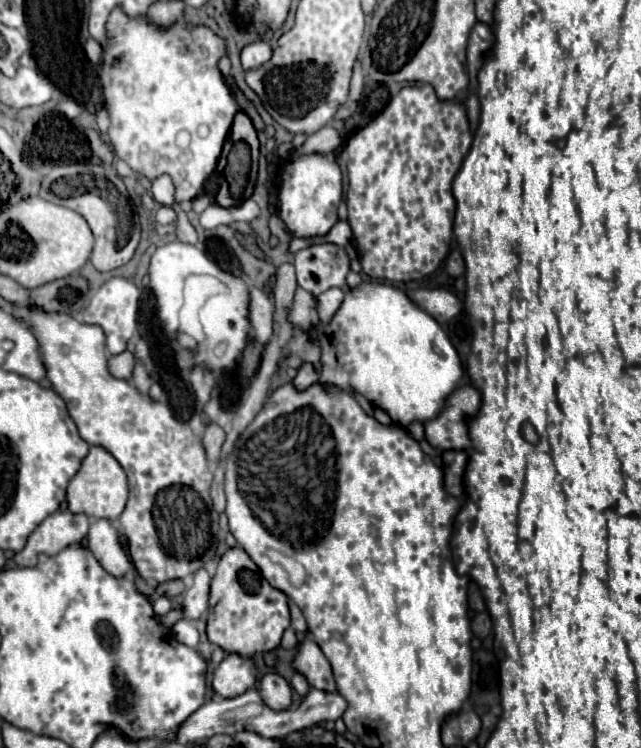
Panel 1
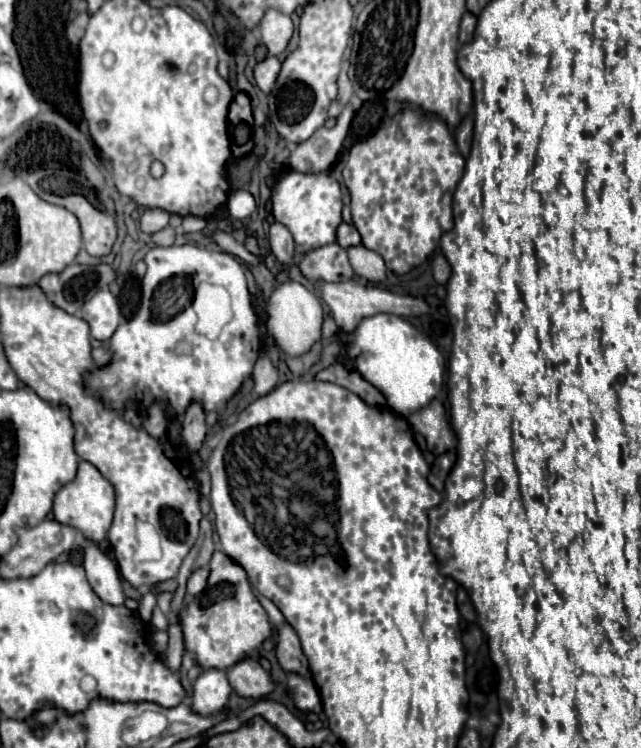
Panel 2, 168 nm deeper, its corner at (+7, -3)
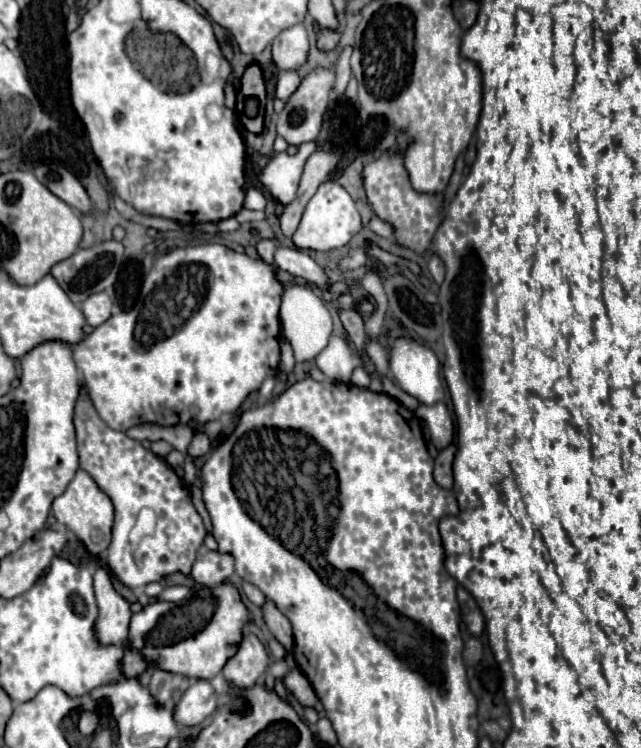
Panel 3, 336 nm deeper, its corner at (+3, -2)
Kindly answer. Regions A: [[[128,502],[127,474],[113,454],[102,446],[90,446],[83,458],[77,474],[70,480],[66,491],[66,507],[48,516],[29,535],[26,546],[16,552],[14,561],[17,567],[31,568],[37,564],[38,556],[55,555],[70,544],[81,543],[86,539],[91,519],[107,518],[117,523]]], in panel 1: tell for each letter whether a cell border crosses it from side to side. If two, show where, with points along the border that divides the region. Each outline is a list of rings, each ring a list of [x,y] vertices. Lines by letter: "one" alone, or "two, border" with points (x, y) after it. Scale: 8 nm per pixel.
A: two, border (65, 507), (73, 512), (85, 513), (91, 518)

